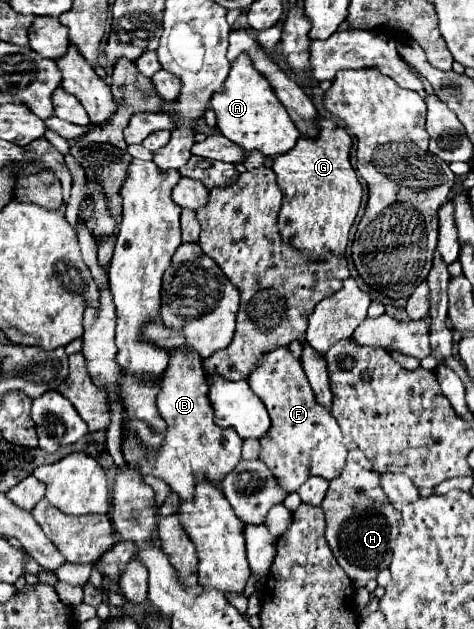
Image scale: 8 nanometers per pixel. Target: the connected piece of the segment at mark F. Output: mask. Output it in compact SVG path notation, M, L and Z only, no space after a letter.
M277 347L263 355L247 381L271 415L269 431L259 437L259 459L269 467L269 471L283 485L283 489L287 493L295 493L313 475L327 481L335 479L343 471L347 457L343 433L335 417L317 403L299 357L295 357L289 347Z

